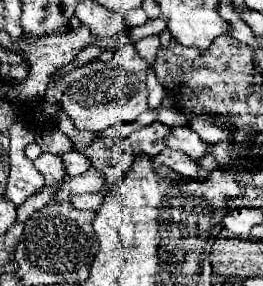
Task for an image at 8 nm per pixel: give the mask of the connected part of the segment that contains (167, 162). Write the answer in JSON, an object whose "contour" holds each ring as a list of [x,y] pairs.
{"contour":[[[164,148],[160,154],[156,154],[152,158],[154,166],[168,166],[170,170],[178,172],[184,178],[192,178],[198,174],[198,166],[196,160],[188,158],[184,152],[180,150],[172,150],[172,148]]]}

